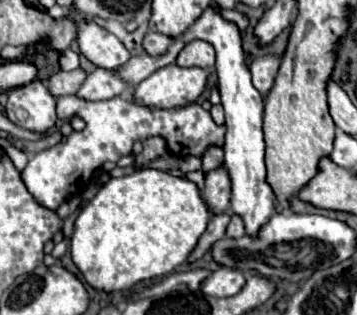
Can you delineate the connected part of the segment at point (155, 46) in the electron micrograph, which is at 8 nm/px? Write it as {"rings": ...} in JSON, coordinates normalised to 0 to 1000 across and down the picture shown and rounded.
{"rings":[[[412,102],[406,127],[401,127],[401,152],[423,171],[423,178],[445,178],[457,171],[490,127],[479,127],[479,114],[445,114],[434,102]]]}

